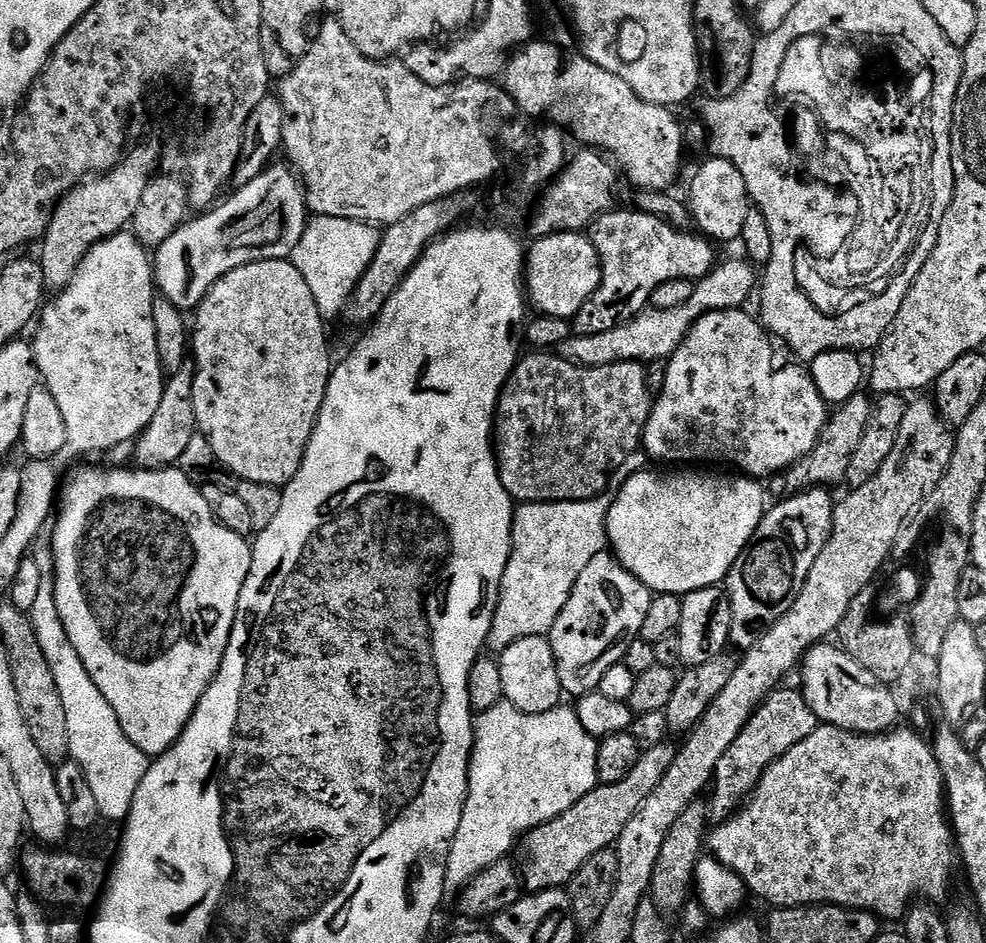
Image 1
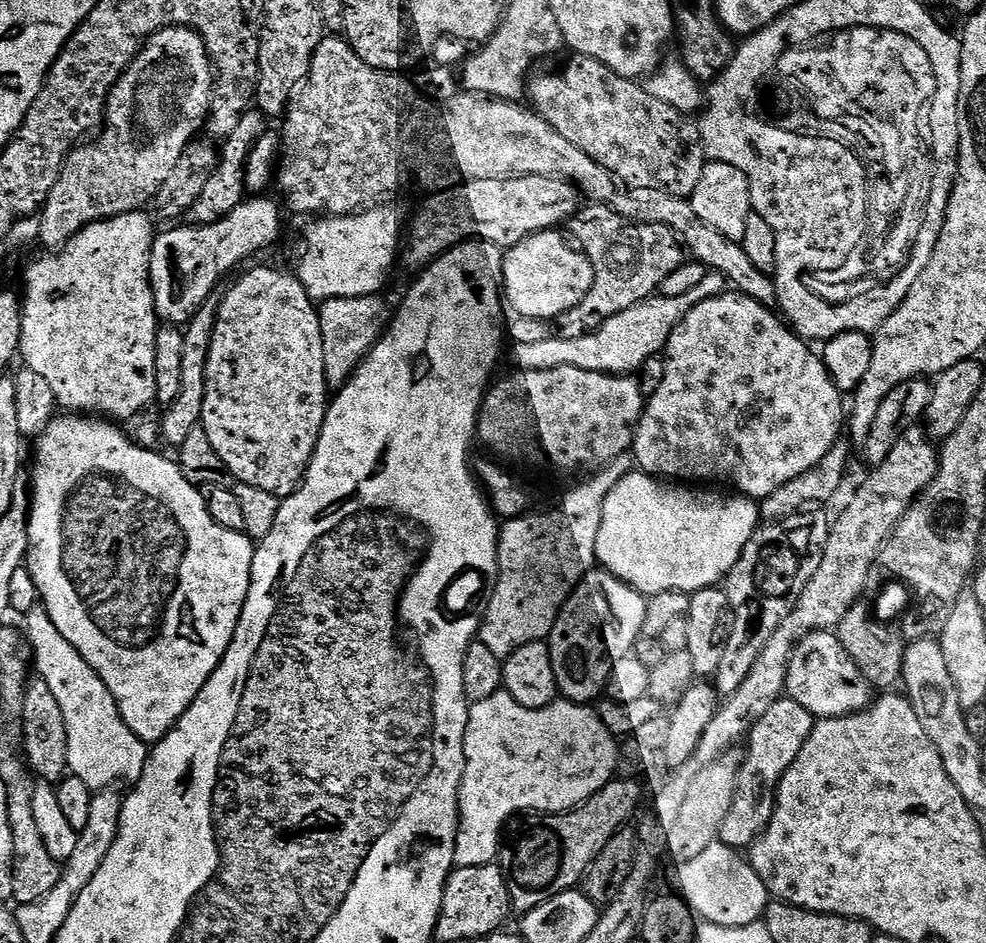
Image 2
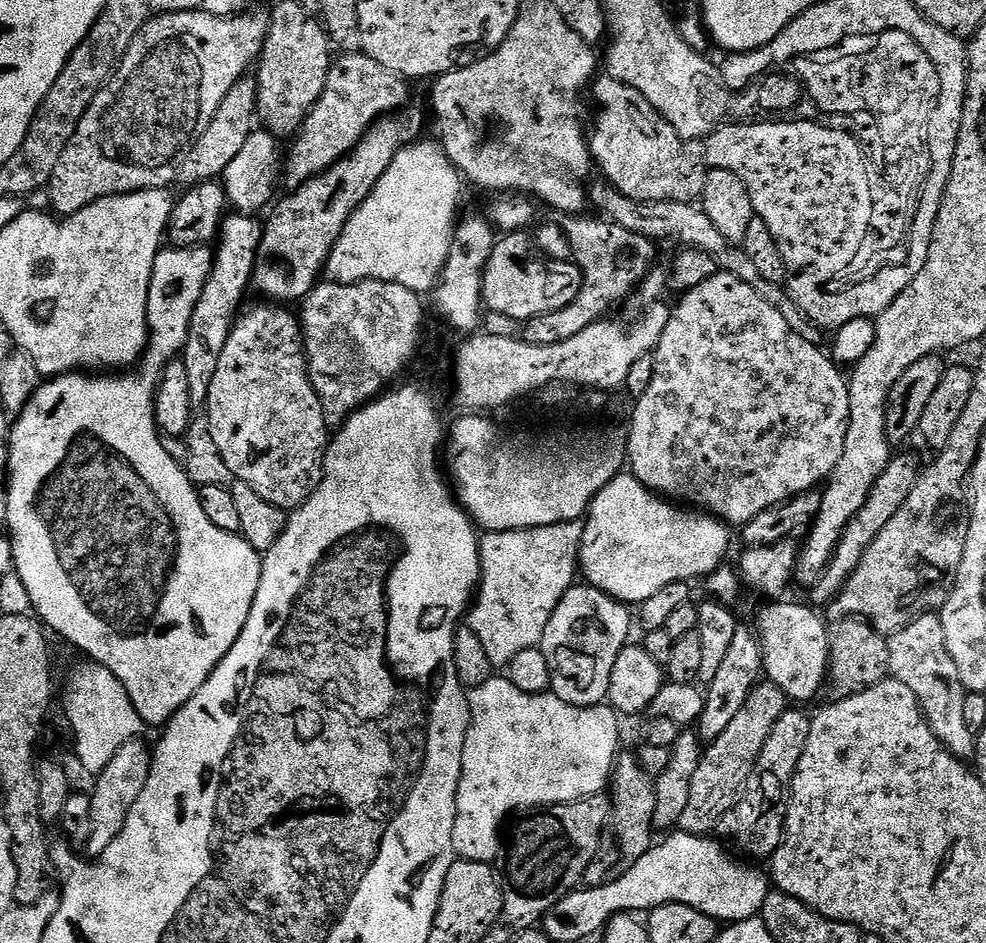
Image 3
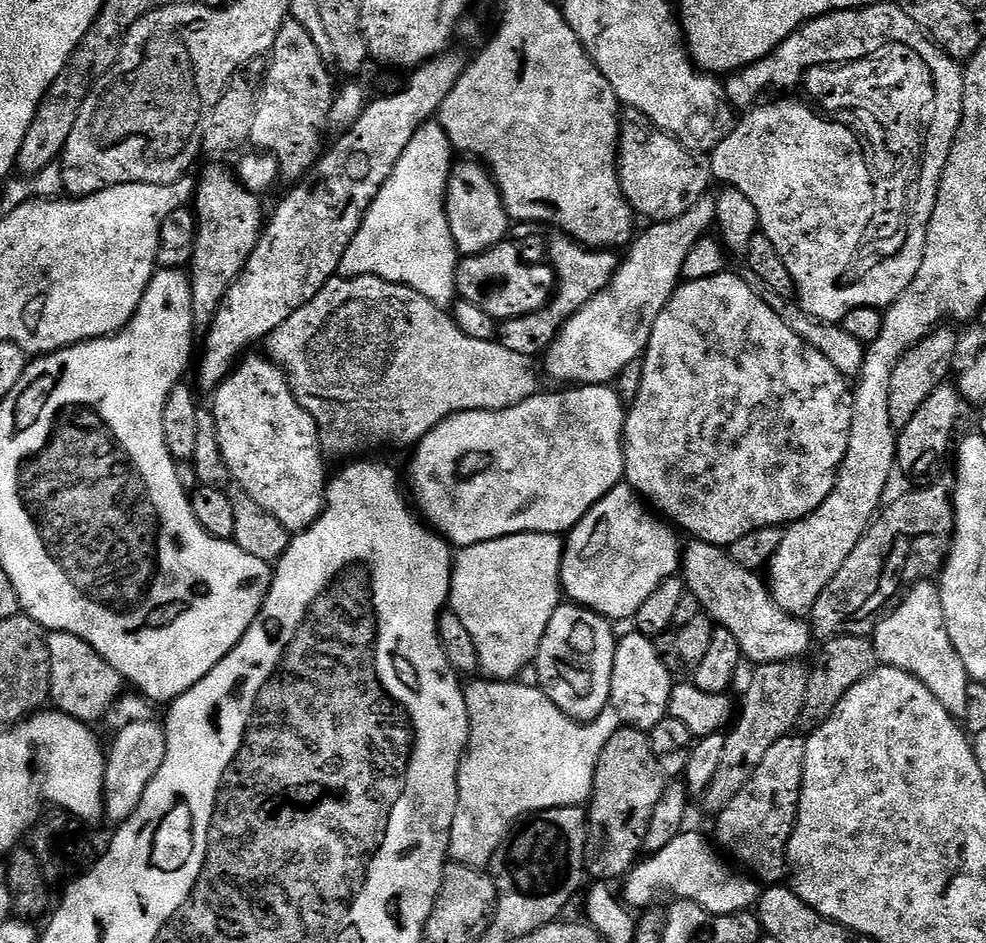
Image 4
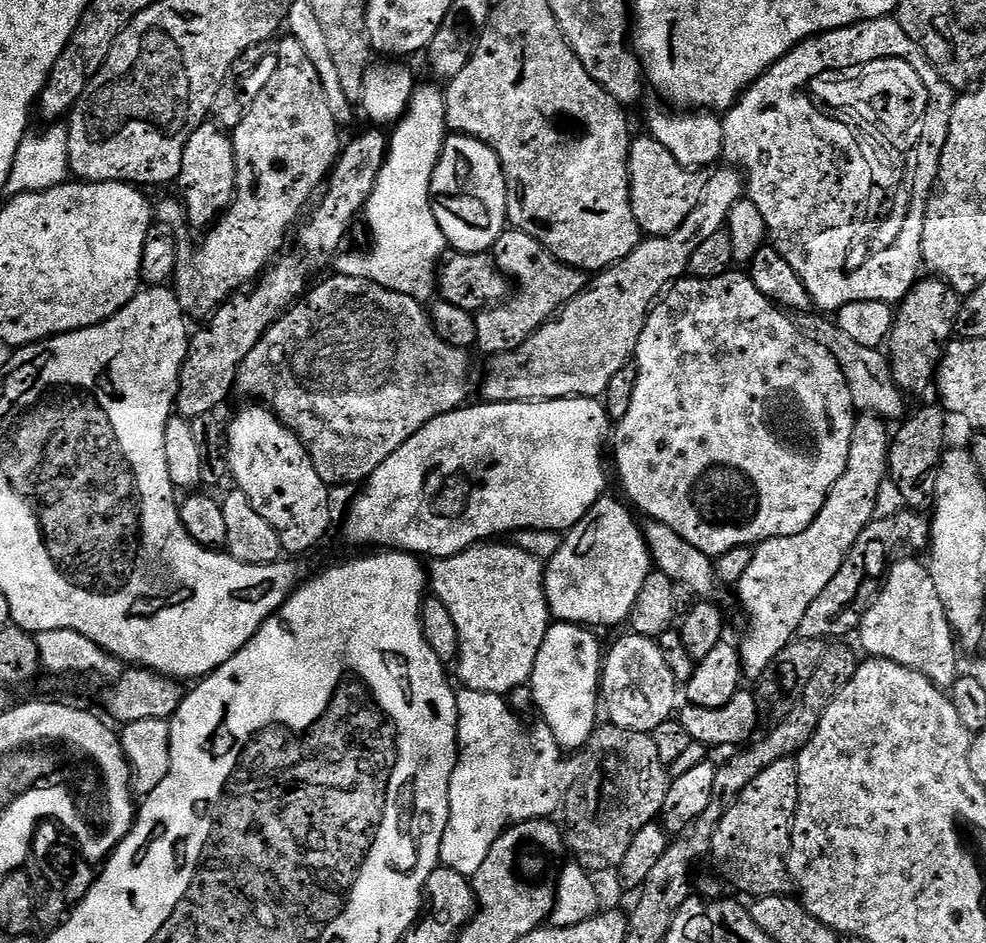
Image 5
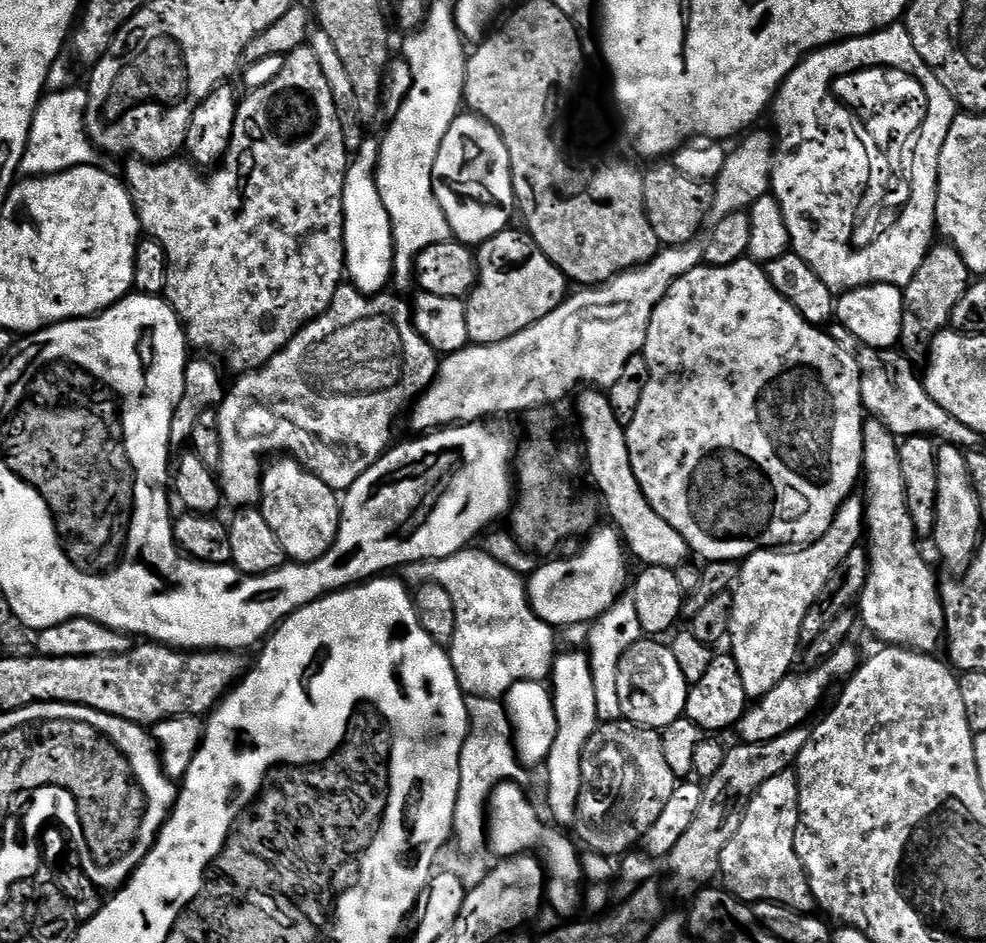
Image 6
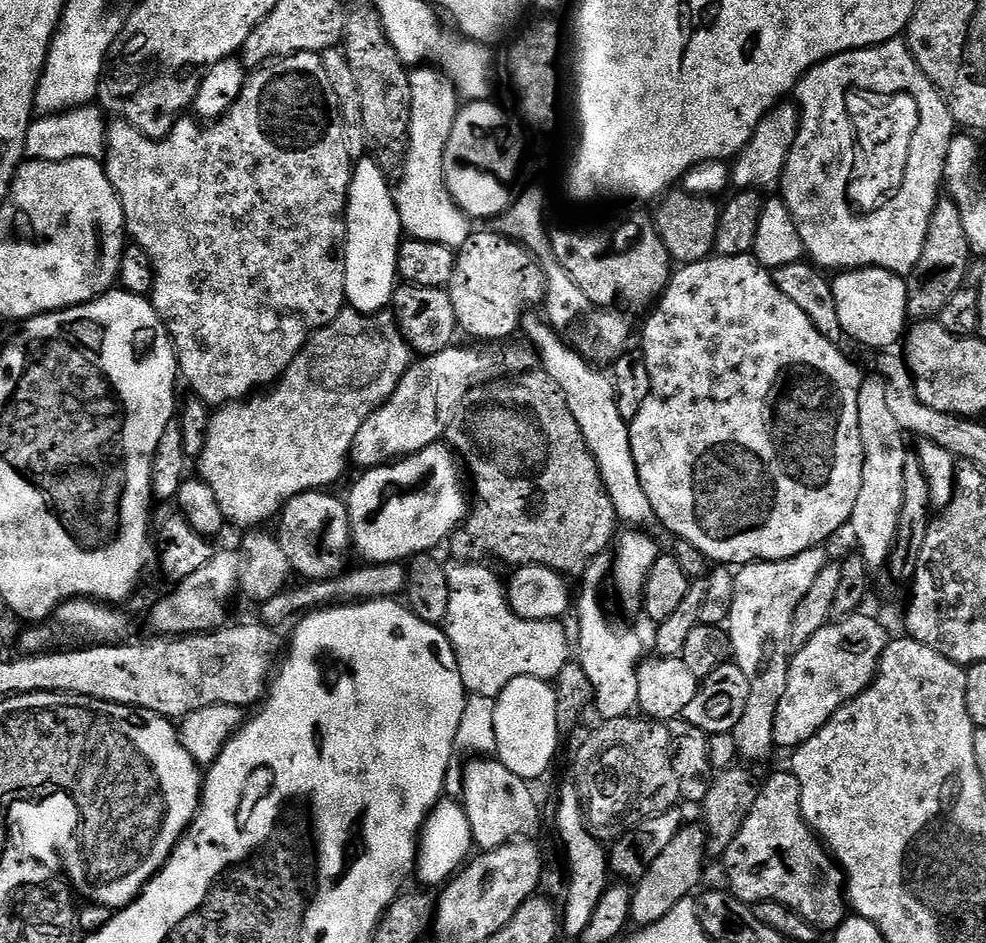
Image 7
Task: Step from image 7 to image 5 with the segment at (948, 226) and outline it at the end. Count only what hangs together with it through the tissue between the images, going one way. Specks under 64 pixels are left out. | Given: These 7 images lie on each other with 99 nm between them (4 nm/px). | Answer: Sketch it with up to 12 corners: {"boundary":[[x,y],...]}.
{"boundary":[[917,280],[886,341],[906,394],[933,387],[961,293]]}

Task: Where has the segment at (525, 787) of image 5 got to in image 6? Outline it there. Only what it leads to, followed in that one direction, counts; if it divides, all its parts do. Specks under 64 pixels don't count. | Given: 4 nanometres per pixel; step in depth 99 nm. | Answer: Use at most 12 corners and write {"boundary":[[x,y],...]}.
{"boundary":[[468,696],[452,834],[486,848],[488,800],[523,781],[508,709]]}

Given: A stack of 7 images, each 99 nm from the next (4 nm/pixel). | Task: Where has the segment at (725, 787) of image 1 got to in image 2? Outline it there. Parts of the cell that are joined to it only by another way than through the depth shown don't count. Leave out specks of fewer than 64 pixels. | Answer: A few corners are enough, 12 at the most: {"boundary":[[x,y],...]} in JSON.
{"boundary":[[782,698],[746,737],[719,843],[747,849],[814,717]]}

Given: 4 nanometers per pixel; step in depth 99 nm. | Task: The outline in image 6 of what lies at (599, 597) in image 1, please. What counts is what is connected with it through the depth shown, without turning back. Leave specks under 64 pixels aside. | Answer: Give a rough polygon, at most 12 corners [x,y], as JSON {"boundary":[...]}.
{"boundary":[[561,651],[548,808],[575,825],[582,750],[601,723],[587,651]]}

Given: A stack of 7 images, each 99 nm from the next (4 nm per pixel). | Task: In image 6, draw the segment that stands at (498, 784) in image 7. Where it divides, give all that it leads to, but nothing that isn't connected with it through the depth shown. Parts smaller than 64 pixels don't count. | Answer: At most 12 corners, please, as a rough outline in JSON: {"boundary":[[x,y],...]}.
{"boundary":[[517,781],[488,800],[486,848],[497,859],[538,850],[545,899],[566,916],[582,902],[575,841],[544,824]]}

